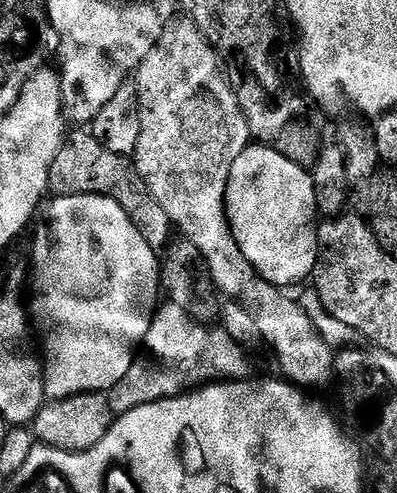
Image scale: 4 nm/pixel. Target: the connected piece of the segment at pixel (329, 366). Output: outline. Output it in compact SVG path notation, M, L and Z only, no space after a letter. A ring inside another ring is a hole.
M169 22L165 26L154 49L141 61L140 70L134 75L142 113L142 134L138 137L138 149L134 156L136 171L158 205L166 209L173 228L183 238L189 239L197 247L198 253L202 253L208 266L208 275L217 292L225 300L239 303L242 309L246 309L246 313L250 313L254 325L258 325L261 340L265 344L268 342L273 353L280 358L279 374L301 389L320 387L323 383L331 384L334 379L332 346L321 339L320 332L299 302L295 298L291 299L288 296L291 294L285 293L281 288L267 283L250 265L250 261L246 261L242 249L238 249L238 241L228 223L228 206L224 202L230 169L234 169L234 161L238 161L238 157L242 157L244 150L253 142L253 128L246 121L232 87L228 84L220 56L195 23L183 22Z

